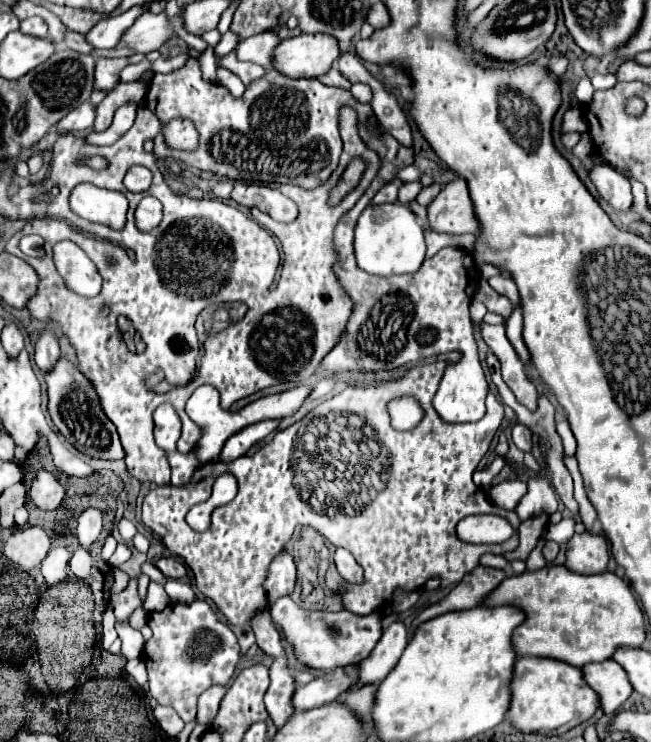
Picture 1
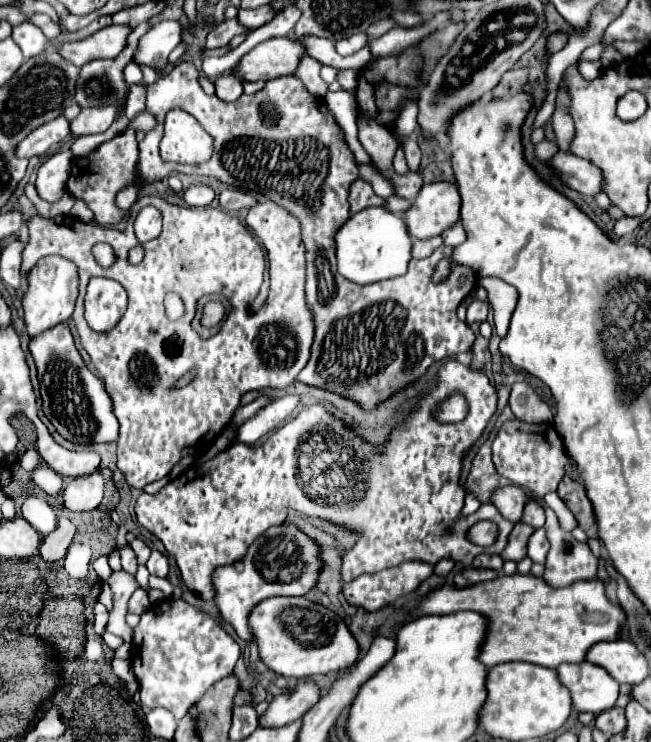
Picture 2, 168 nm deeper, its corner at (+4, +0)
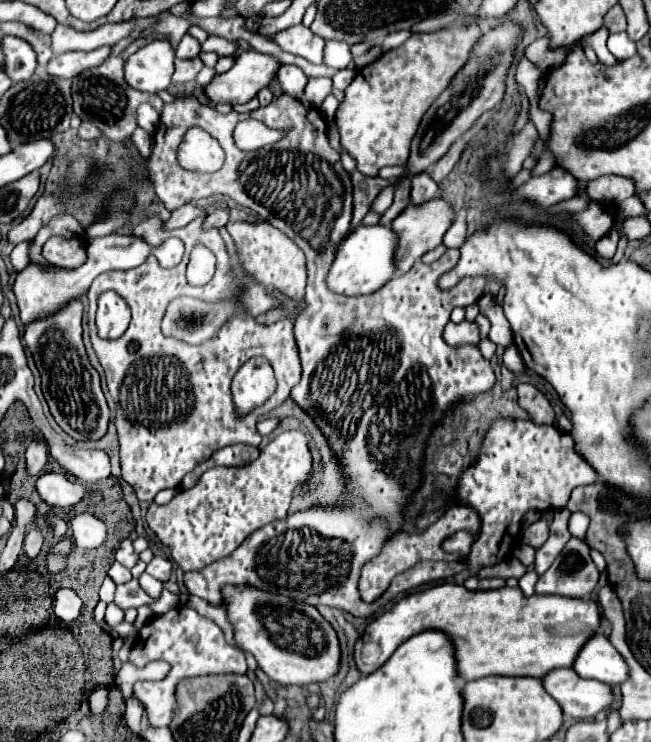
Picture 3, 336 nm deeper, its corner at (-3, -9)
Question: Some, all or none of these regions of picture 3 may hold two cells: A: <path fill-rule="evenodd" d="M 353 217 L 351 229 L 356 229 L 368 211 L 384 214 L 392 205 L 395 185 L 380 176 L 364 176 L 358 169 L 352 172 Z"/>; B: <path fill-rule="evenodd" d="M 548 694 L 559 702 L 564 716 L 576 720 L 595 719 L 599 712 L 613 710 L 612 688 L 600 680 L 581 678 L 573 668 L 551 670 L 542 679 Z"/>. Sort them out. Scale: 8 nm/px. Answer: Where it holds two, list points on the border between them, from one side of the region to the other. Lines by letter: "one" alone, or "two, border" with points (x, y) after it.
A: two, border (391, 183), (371, 201), (371, 209)
B: one

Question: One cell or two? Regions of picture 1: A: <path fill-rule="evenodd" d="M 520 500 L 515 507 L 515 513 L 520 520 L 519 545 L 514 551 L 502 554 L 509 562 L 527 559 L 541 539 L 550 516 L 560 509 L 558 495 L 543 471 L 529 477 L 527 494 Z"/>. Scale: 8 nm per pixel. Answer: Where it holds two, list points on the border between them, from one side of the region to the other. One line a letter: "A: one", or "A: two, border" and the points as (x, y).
A: two, border (549, 516), (543, 511), (520, 522)

